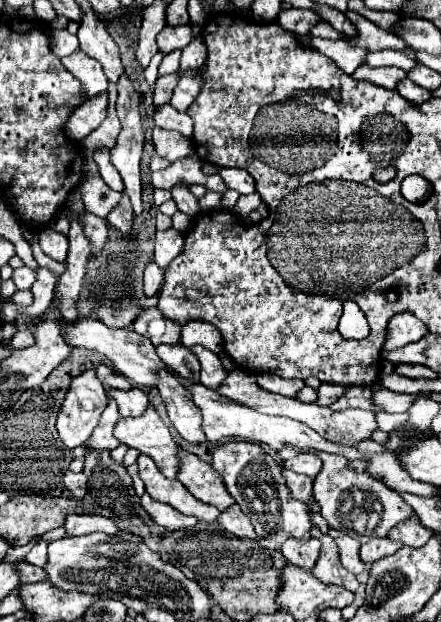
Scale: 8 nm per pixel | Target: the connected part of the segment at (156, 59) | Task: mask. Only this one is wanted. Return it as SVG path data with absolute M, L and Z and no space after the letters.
M157 52L153 58L151 58L151 62L149 62L149 66L145 68L145 80L147 80L147 84L153 88L155 86L155 80L157 80L157 68L159 68L159 64L161 64L161 60L163 60L163 56Z

